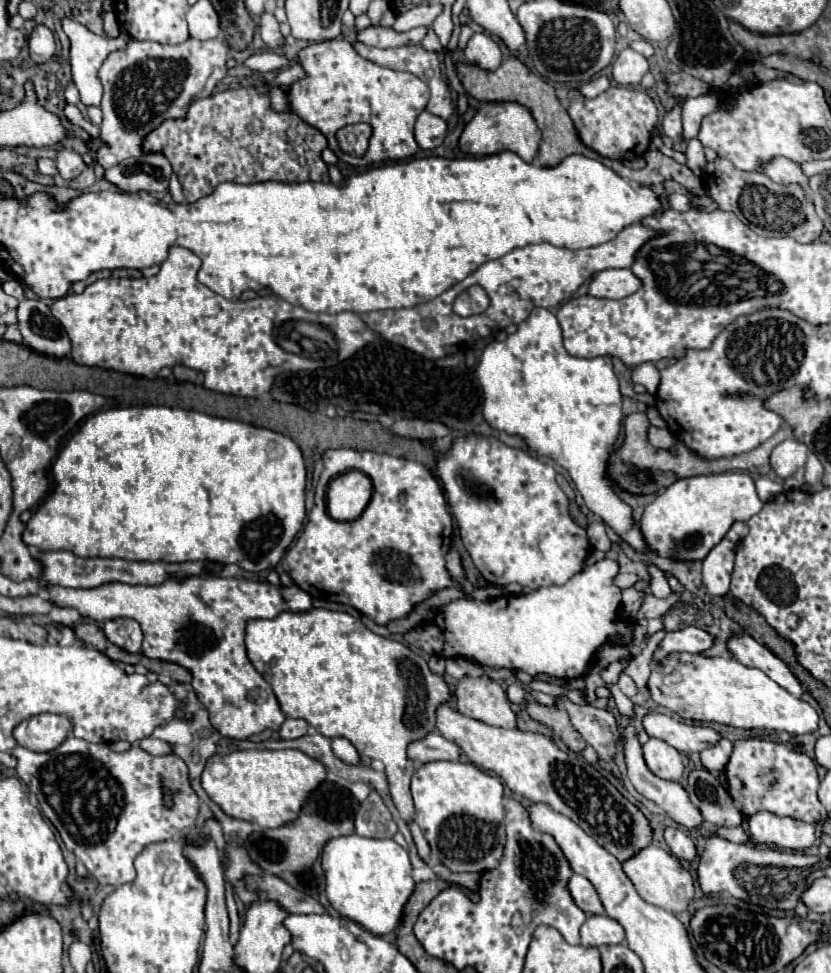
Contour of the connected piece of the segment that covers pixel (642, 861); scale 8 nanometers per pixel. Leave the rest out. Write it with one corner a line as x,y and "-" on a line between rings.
647,847
643,849
643,853
639,853
639,857
631,857
631,861
623,863
623,871
627,873
627,877
631,879
631,883
635,885
637,893
651,905
657,905
665,911
671,913
681,913
687,911
689,903
693,901
695,895
695,887
693,887
693,877
687,869
683,869
681,861
671,855
669,851
661,849
661,847

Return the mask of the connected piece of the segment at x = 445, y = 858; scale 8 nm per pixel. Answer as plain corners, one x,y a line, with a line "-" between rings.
431,761
415,769
411,779
411,795
415,801
415,821
421,827
425,839
431,845
431,853
437,853
439,861
451,871
475,871
483,873
499,865
503,845
505,845
505,825
503,825
503,783
473,763
461,761

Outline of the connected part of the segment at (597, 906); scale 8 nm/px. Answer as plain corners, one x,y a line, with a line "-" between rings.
573,875
569,885
571,889
571,897
573,901
587,913
587,915
603,915
605,909
603,909
603,903
595,891
595,887
591,885
591,881
583,875

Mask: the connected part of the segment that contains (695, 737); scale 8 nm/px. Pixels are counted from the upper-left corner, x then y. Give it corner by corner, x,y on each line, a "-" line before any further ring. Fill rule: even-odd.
649,713
643,719
643,727
649,733
649,737
657,737
687,755
701,753
703,749
721,741
721,733
717,733
711,727
687,725
683,721
659,713

